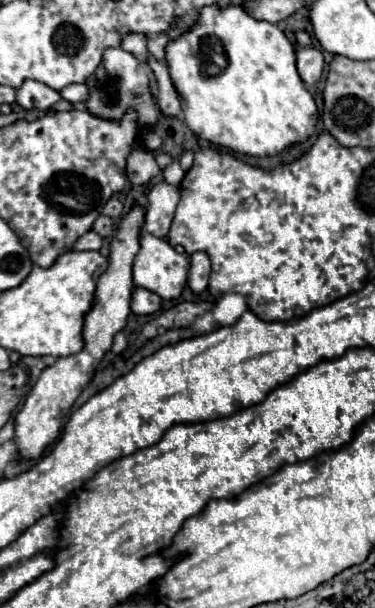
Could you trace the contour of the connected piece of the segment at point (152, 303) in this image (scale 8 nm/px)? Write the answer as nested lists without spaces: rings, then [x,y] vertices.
[[[134,288],[132,292],[132,312],[134,314],[154,314],[160,310],[160,304],[162,304],[162,298],[146,288]]]

